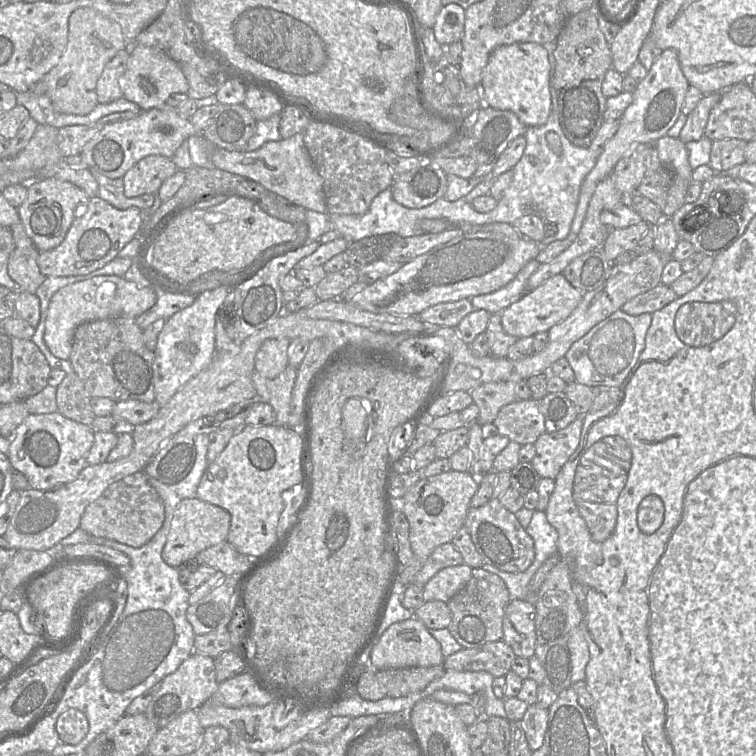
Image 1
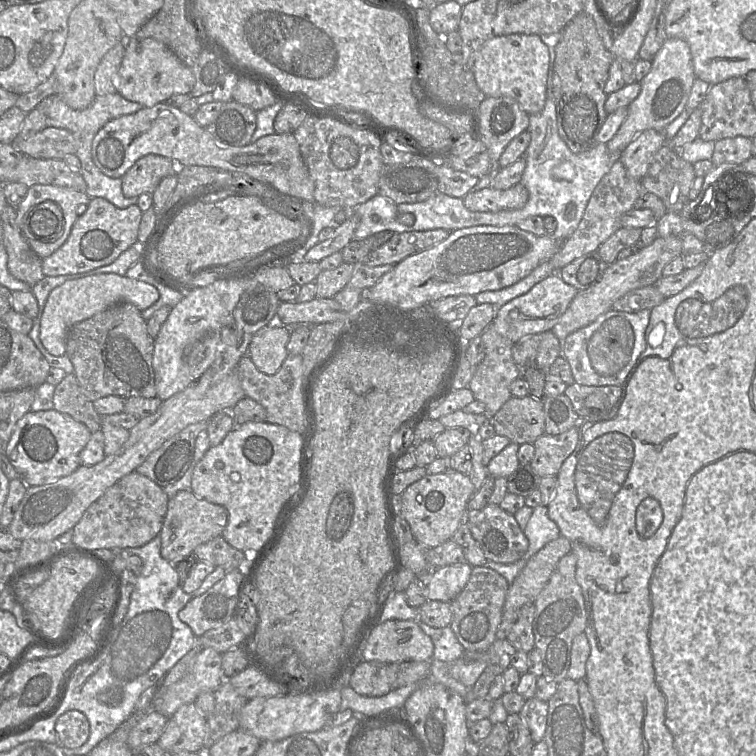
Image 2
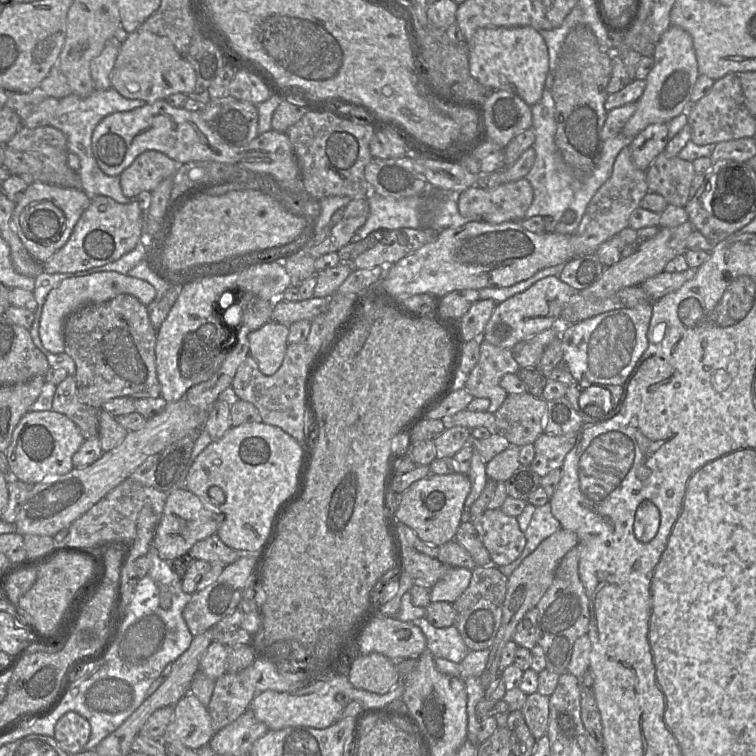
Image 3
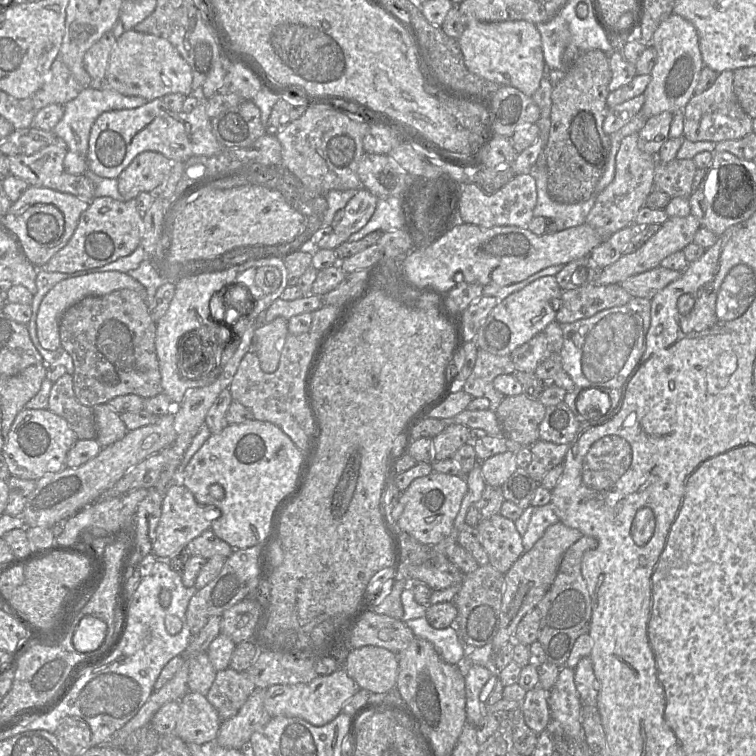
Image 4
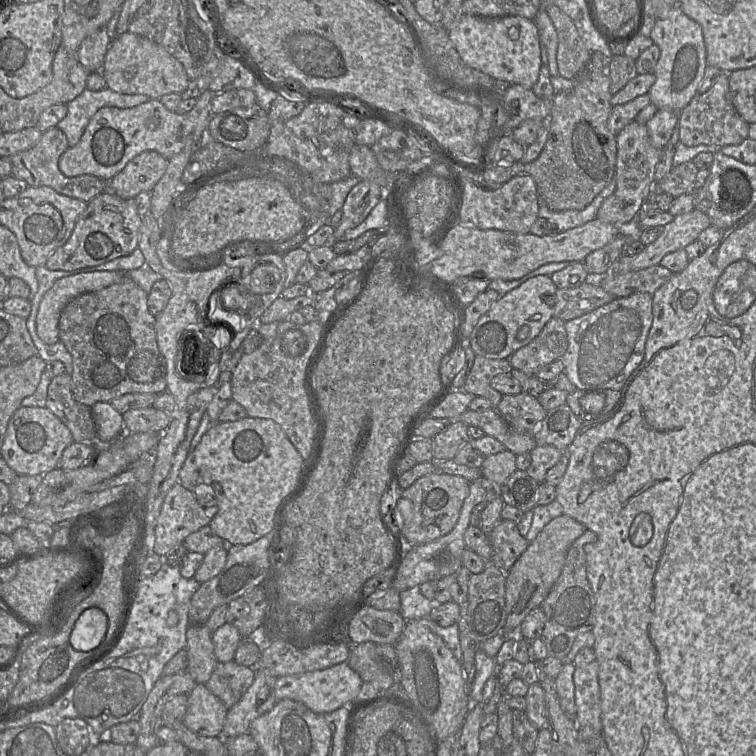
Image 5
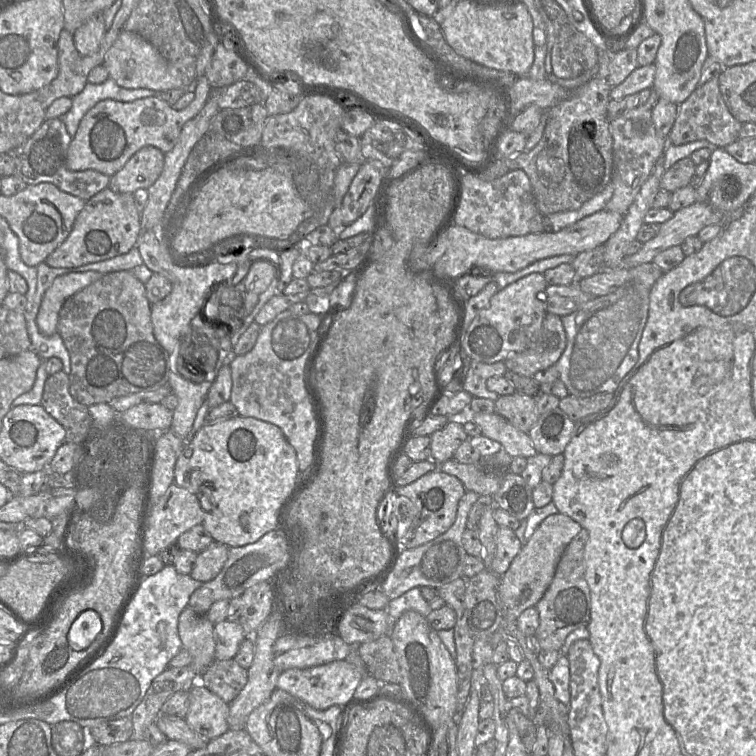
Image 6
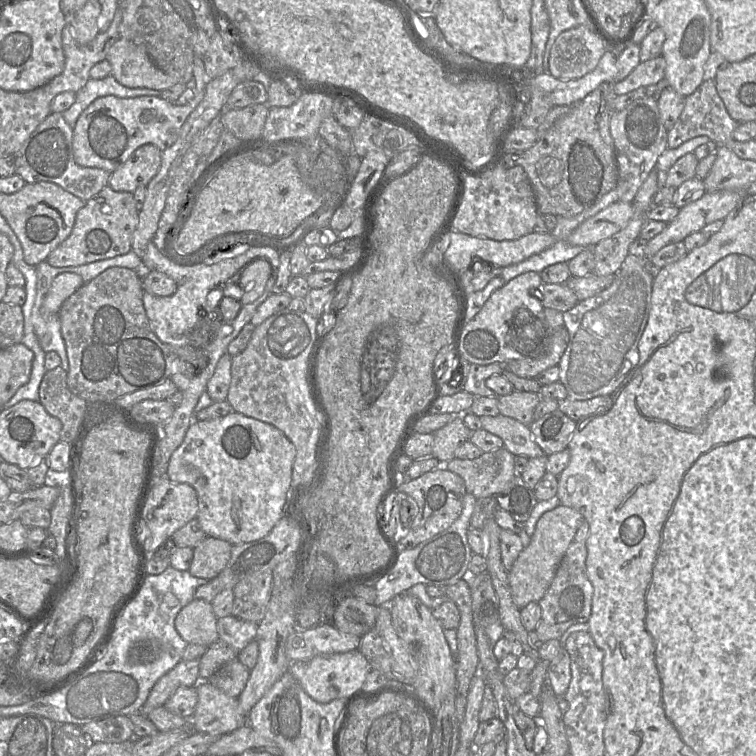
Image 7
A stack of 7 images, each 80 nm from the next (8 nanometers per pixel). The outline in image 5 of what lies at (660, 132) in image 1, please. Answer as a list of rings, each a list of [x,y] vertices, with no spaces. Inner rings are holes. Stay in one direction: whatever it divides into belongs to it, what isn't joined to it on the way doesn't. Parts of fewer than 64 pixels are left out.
[[[676,5],[666,18],[656,21],[650,37],[660,49],[660,57],[654,69],[656,80],[648,92],[650,101],[658,110],[680,112],[698,93],[698,85],[707,66],[702,27],[688,17],[680,5]]]

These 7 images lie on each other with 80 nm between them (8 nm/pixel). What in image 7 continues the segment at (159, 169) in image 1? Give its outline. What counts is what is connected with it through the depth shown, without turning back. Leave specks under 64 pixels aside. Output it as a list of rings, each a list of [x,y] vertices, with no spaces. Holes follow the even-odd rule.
[[[145,144],[137,148],[130,157],[111,173],[108,185],[116,192],[133,192],[139,186],[147,186],[157,174],[161,165],[162,152],[153,144]]]

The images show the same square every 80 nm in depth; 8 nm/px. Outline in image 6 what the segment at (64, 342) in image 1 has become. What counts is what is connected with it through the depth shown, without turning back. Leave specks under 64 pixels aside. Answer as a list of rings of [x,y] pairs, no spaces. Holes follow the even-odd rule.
[[[94,271],[58,276],[42,299],[36,316],[37,327],[44,336],[57,332],[59,312],[67,299],[99,280],[104,274]]]

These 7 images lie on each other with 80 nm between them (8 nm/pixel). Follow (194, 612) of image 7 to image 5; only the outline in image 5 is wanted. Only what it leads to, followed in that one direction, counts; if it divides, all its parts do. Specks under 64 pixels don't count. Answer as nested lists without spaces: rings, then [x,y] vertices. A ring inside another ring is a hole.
[[[206,624],[190,625],[186,632],[188,672],[197,684],[206,684],[218,664],[212,632]]]

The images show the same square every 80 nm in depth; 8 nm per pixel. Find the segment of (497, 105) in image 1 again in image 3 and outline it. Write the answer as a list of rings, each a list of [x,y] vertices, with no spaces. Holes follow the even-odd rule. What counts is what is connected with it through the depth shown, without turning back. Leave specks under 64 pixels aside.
[[[531,26],[480,28],[469,42],[470,74],[483,86],[492,91],[508,91],[518,95],[529,106],[542,98],[549,72],[549,54],[544,38]]]

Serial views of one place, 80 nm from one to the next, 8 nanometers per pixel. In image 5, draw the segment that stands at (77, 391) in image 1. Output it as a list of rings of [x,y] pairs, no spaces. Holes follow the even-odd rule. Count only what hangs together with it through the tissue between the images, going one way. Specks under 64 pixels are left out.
[[[64,372],[51,379],[45,408],[70,430],[73,442],[94,444],[97,453],[97,434],[91,408],[74,400],[71,375]]]

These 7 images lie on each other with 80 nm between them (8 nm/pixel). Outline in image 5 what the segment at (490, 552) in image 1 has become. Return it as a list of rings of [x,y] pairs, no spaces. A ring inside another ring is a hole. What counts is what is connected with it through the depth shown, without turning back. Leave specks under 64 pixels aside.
[[[502,519],[488,534],[492,546],[490,562],[508,573],[530,542],[523,537],[516,523]]]

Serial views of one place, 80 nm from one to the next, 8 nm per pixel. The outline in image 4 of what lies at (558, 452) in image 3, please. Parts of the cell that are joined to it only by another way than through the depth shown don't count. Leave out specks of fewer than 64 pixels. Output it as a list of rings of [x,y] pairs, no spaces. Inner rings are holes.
[[[537,440],[530,448],[532,460],[526,470],[538,483],[541,483],[547,472],[564,462],[568,451],[567,444],[555,444],[543,440]]]

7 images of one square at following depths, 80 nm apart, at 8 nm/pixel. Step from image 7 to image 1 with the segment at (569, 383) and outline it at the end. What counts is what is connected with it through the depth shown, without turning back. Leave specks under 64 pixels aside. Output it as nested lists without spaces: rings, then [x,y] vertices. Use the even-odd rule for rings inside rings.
[[[618,310],[595,325],[565,355],[574,371],[576,382],[587,386],[620,387],[645,349],[645,338],[651,321],[650,313],[632,316]]]

